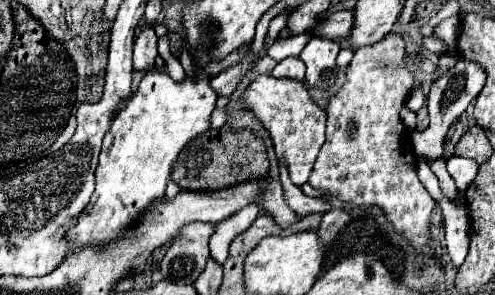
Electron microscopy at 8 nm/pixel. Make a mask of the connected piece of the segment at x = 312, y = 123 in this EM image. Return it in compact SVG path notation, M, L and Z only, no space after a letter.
M260 75L256 81L250 83L250 87L244 91L242 103L254 111L254 115L260 117L260 121L266 125L266 129L272 135L274 149L278 157L286 157L290 179L294 185L304 185L310 177L310 171L314 167L314 161L318 157L320 147L324 145L326 137L326 115L324 109L318 107L308 89L294 79L274 79L272 75Z

